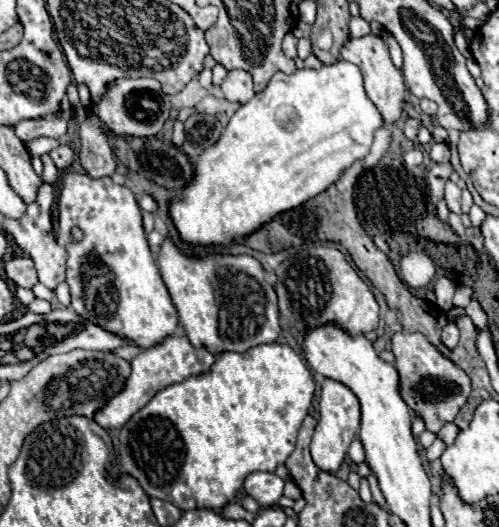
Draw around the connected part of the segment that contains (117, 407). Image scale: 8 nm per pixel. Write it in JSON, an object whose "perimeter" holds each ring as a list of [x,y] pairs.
{"perimeter":[[[188,336],[164,338],[162,344],[158,342],[156,346],[140,352],[130,362],[132,364],[132,378],[128,378],[128,386],[124,386],[124,390],[120,394],[116,394],[116,398],[112,398],[112,402],[108,402],[108,406],[104,406],[104,410],[100,410],[100,414],[94,414],[96,422],[108,430],[122,428],[124,422],[128,422],[128,418],[132,418],[132,414],[136,414],[136,410],[144,408],[152,400],[152,394],[160,392],[164,386],[184,382],[192,374],[208,372],[210,366],[214,364],[214,360],[216,360],[216,356],[208,348],[194,348],[190,344]]]}

